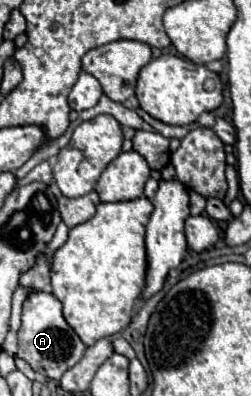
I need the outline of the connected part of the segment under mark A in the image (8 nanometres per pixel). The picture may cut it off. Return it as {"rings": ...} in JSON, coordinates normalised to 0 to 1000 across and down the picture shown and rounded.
{"rings":[[[131,737],[92,763],[84,828],[76,828],[76,884],[68,904],[100,909],[139,939],[179,944],[203,960],[235,960],[283,924],[315,914],[339,889],[339,869],[259,813],[243,763],[195,737]]]}

